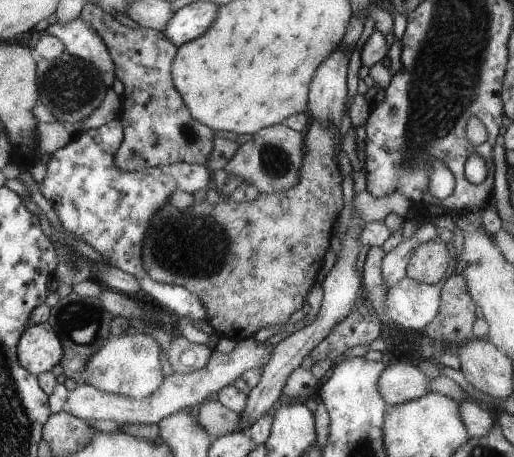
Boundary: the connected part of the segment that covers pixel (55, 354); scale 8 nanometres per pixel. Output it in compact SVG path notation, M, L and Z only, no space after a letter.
M48 323L27 325L18 341L18 361L36 377L51 371L63 358L63 348Z

